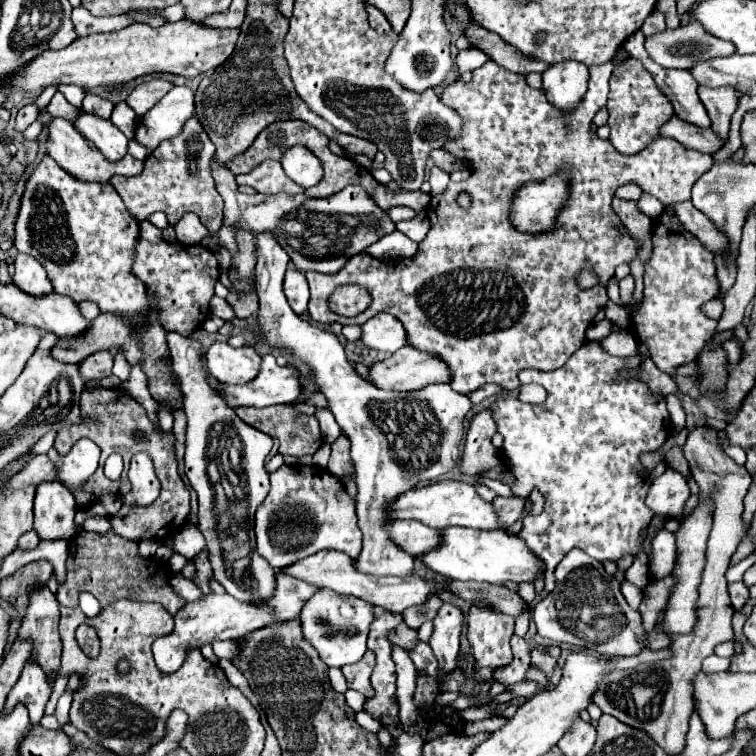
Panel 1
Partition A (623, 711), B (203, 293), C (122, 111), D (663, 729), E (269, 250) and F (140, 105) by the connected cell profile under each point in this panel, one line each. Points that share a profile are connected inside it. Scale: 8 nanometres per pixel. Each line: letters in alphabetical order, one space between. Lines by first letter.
A D
B
C
E
F

